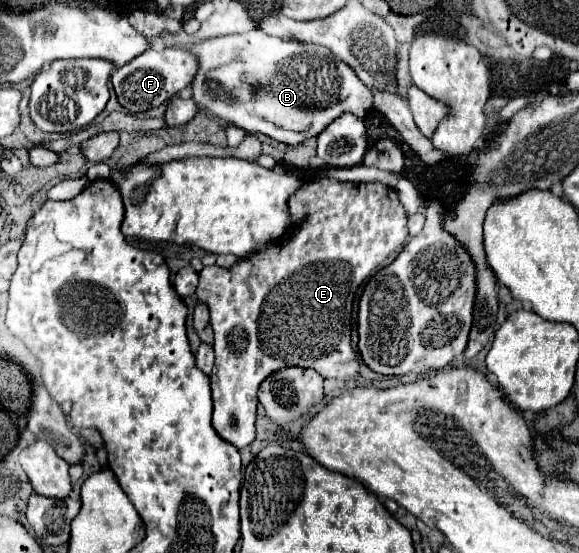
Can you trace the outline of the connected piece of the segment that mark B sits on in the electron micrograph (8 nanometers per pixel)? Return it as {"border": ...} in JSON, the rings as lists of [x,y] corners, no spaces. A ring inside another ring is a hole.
{"border":[[[255,30],[209,38],[187,50],[199,62],[193,80],[197,104],[245,132],[261,132],[289,146],[315,138],[343,112],[365,118],[373,108],[371,92],[355,72],[317,44],[281,40]],[[285,56],[287,60],[281,60]]]}

